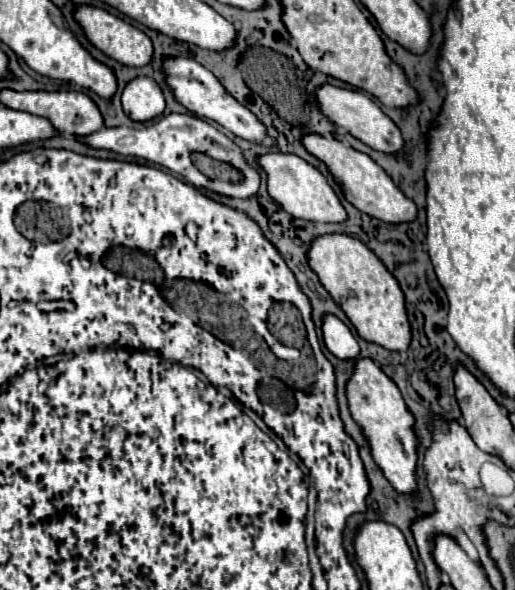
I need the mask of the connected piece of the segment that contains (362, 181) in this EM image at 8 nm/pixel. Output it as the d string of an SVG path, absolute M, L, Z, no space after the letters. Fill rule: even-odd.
M308 134L308 136L304 136L302 142L310 154L320 158L330 168L334 180L342 186L346 200L350 204L354 204L358 210L362 210L382 222L388 222L388 224L402 224L402 222L416 220L416 216L418 216L416 204L390 180L390 176L370 156L344 146L342 142L338 142L332 136Z

